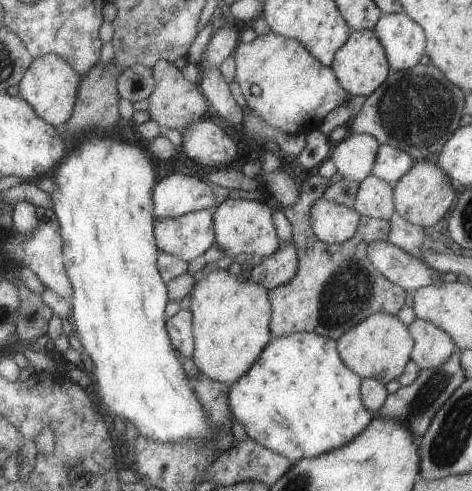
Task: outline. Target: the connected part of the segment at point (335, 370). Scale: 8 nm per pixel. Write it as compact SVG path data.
M301 331L298 333L281 335L280 337L271 337L269 342L263 347L263 350L257 355L255 362L242 374L235 382L232 382L228 386L228 393L226 398L227 406L230 412L233 414L234 419L243 425L244 431L247 434L247 438L254 440L257 444L264 446L266 449L272 450L274 453L282 454L286 456L291 462L295 462L300 458L314 457L318 454L336 449L349 439L352 439L360 430L363 430L365 425L368 425L371 414L361 402L360 399L360 382L361 377L357 376L354 372L351 372L339 358L336 341L330 338L319 336L318 334Z

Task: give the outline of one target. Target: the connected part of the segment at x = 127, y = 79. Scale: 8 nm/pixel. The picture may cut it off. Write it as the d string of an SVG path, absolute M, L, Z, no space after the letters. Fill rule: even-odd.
M142 64L123 69L117 76L116 87L118 95L131 103L145 100L154 87L152 70Z

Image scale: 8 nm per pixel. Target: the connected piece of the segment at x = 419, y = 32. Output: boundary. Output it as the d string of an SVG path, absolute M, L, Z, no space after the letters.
M381 13L372 31L383 47L387 62L391 69L396 71L407 70L415 66L419 63L419 60L421 60L426 41L423 29L405 13Z

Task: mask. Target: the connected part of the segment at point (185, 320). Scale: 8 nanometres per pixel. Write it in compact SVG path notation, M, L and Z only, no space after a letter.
M189 309L179 310L167 317L165 328L173 348L185 358L192 358L194 342L192 337L192 312Z

